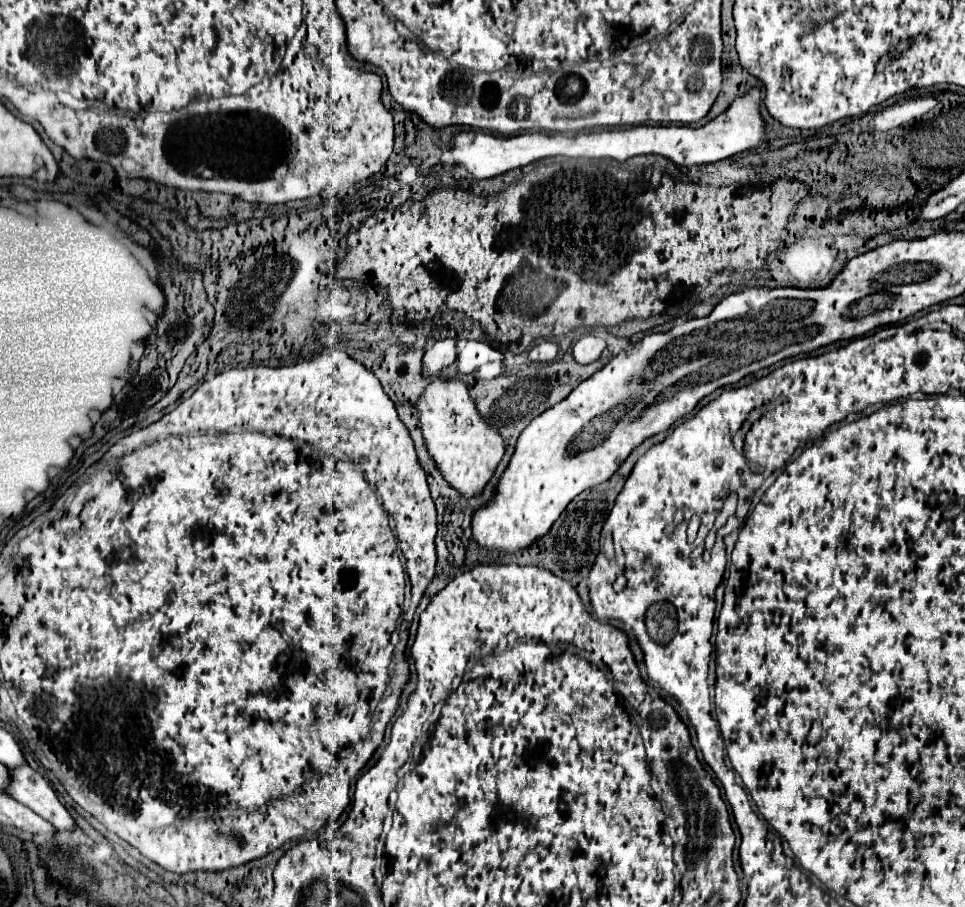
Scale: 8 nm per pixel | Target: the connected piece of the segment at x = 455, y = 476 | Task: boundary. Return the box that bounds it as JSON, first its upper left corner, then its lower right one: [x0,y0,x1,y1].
[416,378,506,498]

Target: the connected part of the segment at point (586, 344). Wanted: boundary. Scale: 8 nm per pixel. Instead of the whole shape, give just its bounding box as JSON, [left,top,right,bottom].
[574,336,606,364]

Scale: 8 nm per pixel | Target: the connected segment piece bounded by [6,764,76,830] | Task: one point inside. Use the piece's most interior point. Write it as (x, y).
(28, 787)

